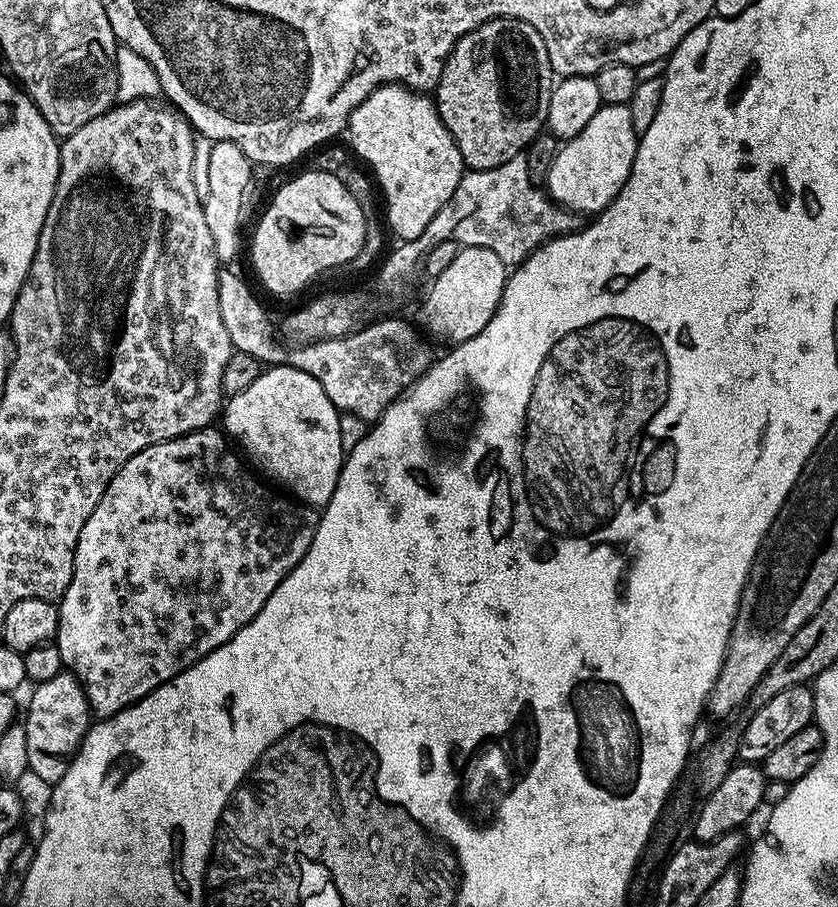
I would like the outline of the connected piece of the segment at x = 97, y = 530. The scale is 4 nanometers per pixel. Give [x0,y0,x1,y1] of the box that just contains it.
[54,426,320,718]

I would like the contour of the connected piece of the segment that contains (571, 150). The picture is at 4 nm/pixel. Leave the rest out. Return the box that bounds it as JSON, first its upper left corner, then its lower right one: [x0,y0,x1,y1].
[546,105,639,215]

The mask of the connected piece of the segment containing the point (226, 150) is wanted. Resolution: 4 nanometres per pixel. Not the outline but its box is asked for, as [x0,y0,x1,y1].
[203,140,254,262]

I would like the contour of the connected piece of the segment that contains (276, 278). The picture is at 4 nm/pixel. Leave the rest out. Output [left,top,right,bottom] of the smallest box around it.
[252,171,368,296]

